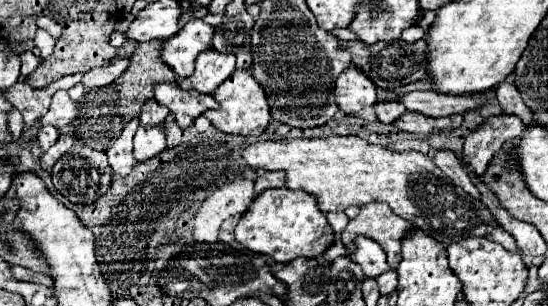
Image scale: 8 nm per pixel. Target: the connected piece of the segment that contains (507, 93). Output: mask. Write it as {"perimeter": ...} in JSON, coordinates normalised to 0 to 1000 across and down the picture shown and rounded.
{"perimeter":[[[931,261],[916,268],[916,275],[905,288],[905,320],[909,320],[912,353],[916,353],[920,373],[938,373],[938,379],[945,379],[956,412],[971,405],[971,366],[960,353],[960,340],[953,333],[949,301],[942,294],[942,281],[938,281]]]}

